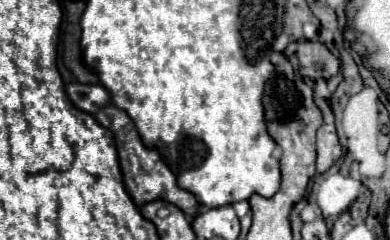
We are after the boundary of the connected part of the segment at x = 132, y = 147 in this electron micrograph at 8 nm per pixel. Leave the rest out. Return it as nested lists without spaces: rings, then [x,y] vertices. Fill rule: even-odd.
[[[108,104],[96,114],[96,120],[110,120],[110,130],[114,134],[114,142],[116,142],[116,150],[118,150],[118,160],[120,160],[124,188],[130,194],[130,198],[136,202],[136,206],[144,206],[144,204],[154,202],[154,200],[164,200],[164,202],[170,202],[170,204],[178,206],[190,218],[200,214],[200,202],[196,200],[196,196],[192,192],[188,192],[188,190],[178,188],[176,176],[168,170],[164,160],[160,158],[158,148],[148,150],[148,146],[144,146],[136,126],[132,126],[132,120],[128,118],[128,114],[124,114],[124,110],[116,108],[114,104]],[[142,156],[146,156],[150,160],[150,164],[146,164],[142,160]]]

